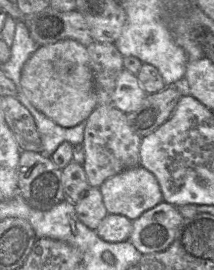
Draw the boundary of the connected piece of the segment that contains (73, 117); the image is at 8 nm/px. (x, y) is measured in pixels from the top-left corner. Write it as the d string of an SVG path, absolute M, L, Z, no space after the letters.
M72 39L40 46L23 66L21 84L33 106L61 127L86 122L98 105L87 47Z

